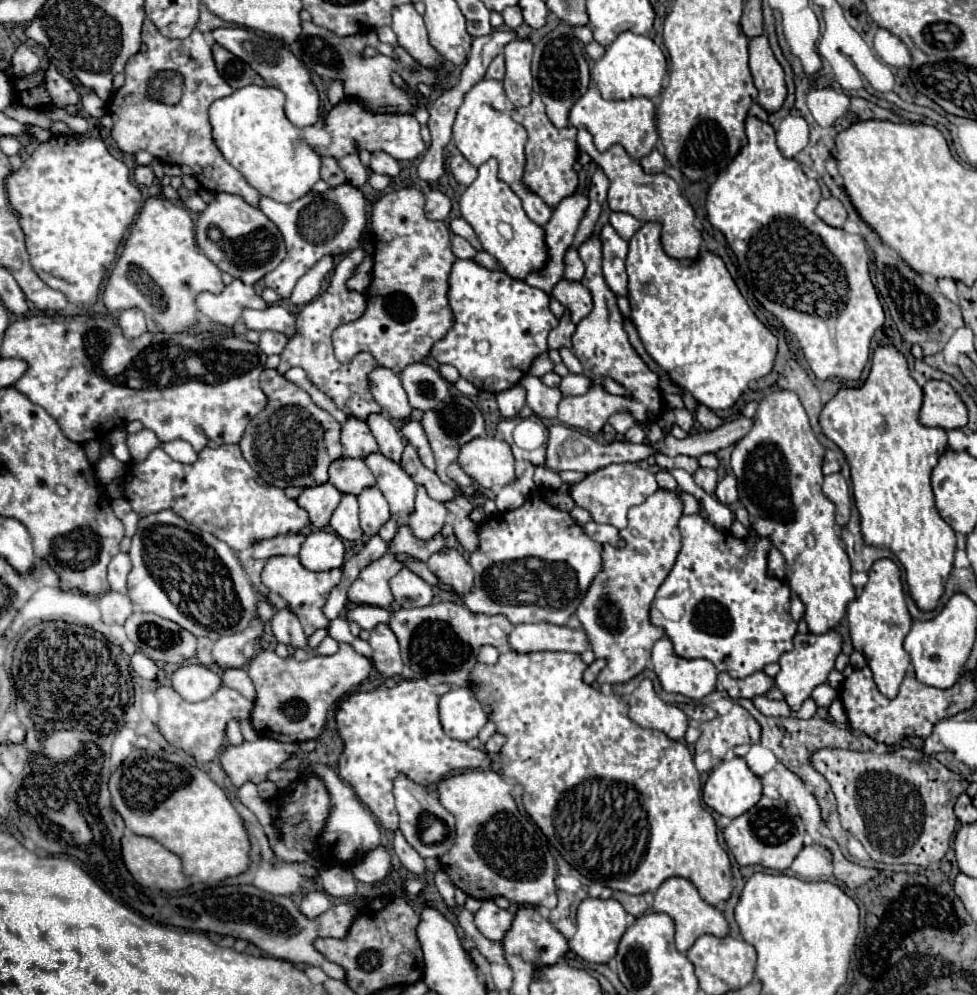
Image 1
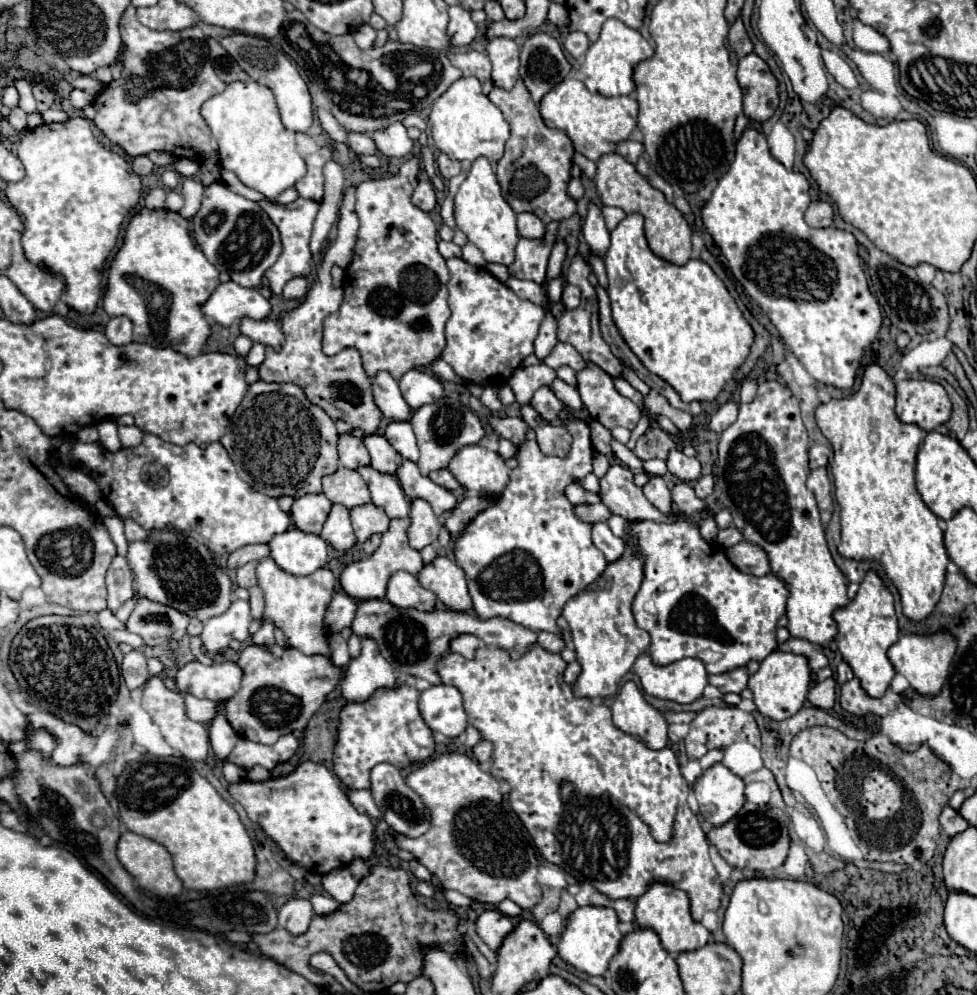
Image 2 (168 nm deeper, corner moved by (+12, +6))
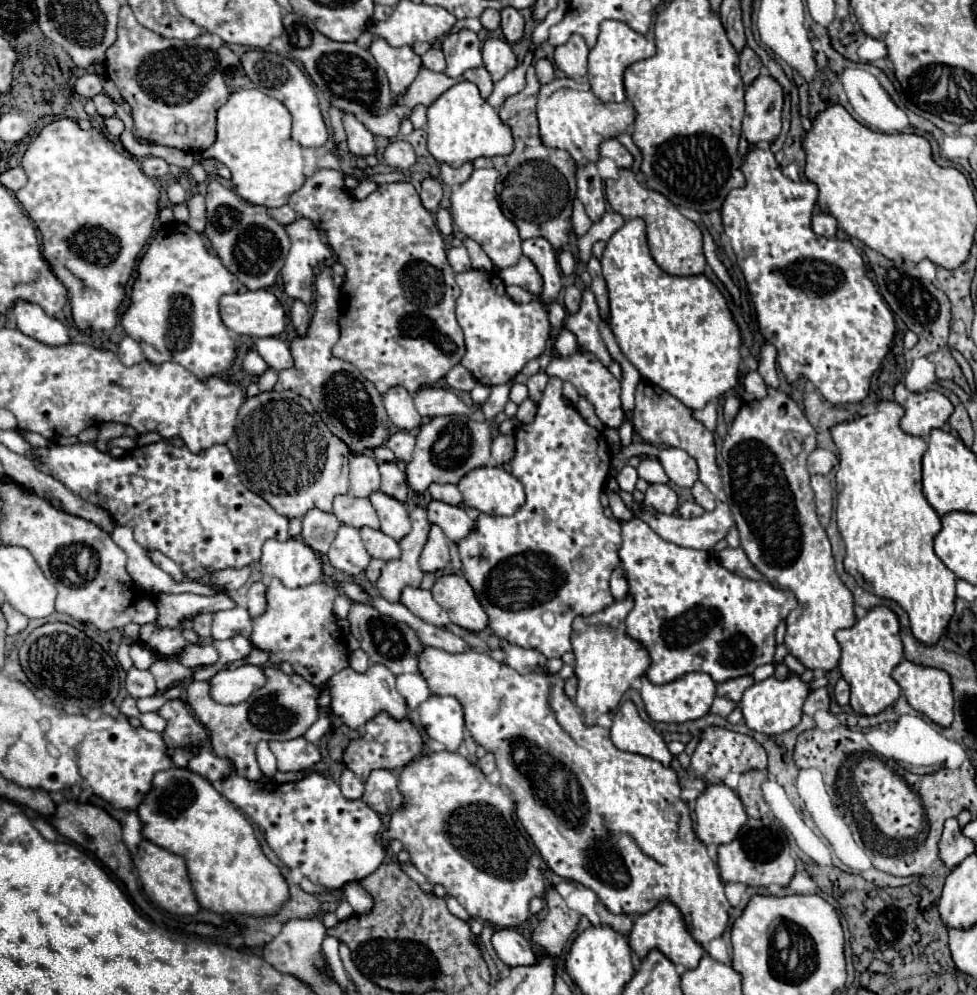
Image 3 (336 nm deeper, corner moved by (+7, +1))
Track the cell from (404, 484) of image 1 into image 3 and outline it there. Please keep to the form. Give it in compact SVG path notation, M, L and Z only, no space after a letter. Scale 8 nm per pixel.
M381 491L373 493L371 503L381 519L381 531L389 537L393 537L395 541L401 541L409 531L411 531L411 523L409 523L409 513L405 509L405 505Z

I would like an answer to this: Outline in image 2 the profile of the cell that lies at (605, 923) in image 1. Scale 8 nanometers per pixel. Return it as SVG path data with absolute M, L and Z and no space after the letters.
M580 906L568 916L566 930L562 932L558 940L558 954L562 960L572 964L574 968L590 974L590 976L602 976L608 968L610 958L618 952L620 944L620 930L618 930L618 916L612 912L612 908L604 906Z

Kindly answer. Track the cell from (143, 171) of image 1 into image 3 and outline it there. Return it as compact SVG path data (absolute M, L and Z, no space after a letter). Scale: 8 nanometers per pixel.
M145 157L141 165L147 177L165 177L169 173L169 163L159 157Z

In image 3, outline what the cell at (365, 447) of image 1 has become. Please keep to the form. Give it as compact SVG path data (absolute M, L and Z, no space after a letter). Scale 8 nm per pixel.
M353 455L349 463L349 493L353 497L369 497L379 491L379 469L377 461L369 455Z

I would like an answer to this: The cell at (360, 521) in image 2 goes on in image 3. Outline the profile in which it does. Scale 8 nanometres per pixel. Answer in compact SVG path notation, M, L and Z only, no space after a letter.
M363 527L361 529L361 537L363 537L363 543L365 543L365 549L371 557L375 559L383 559L383 561L393 561L401 555L399 551L399 543L391 537L387 537L383 531L377 531L377 529L369 529L369 527Z

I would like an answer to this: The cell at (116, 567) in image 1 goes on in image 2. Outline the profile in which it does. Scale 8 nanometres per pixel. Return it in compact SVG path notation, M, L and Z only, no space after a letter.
M114 556L106 572L106 588L108 588L108 608L112 612L116 612L118 606L134 594L132 592L132 572L124 556Z

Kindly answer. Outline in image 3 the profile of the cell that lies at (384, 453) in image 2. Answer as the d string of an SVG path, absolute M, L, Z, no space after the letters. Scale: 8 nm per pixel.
M383 463L379 465L381 471L381 491L401 503L405 503L407 499L407 481L405 481L405 473L399 469L397 463Z

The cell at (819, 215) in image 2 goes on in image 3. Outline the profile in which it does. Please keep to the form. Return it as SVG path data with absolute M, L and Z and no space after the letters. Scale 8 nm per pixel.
M817 213L813 217L813 231L817 235L823 235L823 237L835 237L837 221L831 215L827 215L827 213Z

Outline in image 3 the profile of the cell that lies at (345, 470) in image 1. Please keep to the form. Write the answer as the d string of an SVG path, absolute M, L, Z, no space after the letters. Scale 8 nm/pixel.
M337 495L333 501L333 515L339 523L361 529L379 529L379 517L369 499L357 499L353 495Z

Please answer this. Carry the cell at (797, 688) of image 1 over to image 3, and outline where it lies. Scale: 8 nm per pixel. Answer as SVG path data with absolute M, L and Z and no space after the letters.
M795 673L787 679L787 681L777 681L775 677L769 677L761 683L751 685L743 699L739 701L741 713L743 713L743 721L751 731L757 733L765 733L765 735L781 735L789 729L793 729L803 715L803 703L809 695L809 685L803 683Z

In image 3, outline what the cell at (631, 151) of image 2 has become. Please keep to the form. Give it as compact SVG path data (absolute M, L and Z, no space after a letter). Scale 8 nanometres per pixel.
M605 139L599 145L599 155L601 157L611 157L621 169L631 167L631 163L633 163L633 157L629 155L629 151L617 139Z

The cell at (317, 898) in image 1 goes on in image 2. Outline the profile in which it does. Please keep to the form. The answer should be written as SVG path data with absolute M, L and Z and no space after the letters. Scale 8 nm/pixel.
M292 898L278 910L278 926L286 928L290 934L304 934L314 916L310 900Z

